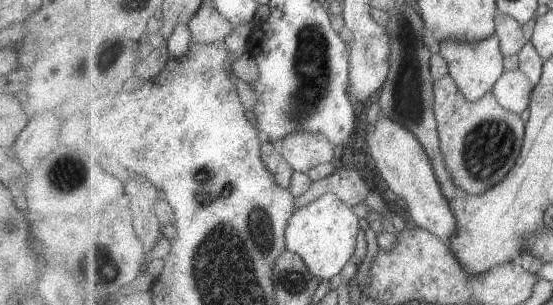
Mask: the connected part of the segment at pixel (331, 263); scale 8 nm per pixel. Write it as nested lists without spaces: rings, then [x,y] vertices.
[[[325,194],[308,206],[297,209],[286,229],[286,246],[288,251],[302,256],[314,276],[320,280],[334,278],[348,264],[356,250],[362,221],[336,194]]]

